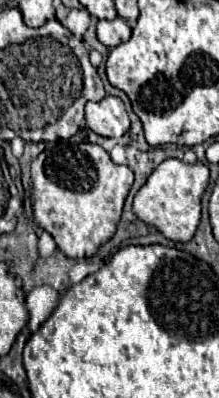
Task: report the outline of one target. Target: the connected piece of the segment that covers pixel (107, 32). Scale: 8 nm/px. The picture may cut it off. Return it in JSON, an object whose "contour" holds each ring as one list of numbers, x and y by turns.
{"contour":[[116,16,114,20,100,20,96,30,98,30,98,40,108,48,118,46,118,44,130,40,130,36,132,36,130,24,120,16]]}

